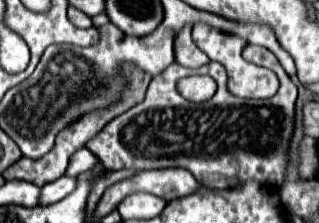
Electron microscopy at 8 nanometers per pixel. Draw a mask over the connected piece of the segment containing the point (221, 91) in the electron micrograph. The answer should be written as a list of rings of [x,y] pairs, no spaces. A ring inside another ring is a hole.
[[[248,44],[243,57],[256,65],[271,68],[281,86],[269,100],[241,100],[227,92],[225,68],[207,62],[201,68],[185,68],[171,64],[163,74],[151,80],[147,96],[141,104],[113,118],[99,134],[85,144],[107,170],[153,170],[153,168],[187,168],[199,184],[207,188],[237,188],[241,182],[257,180],[279,188],[285,178],[287,144],[293,132],[297,86],[285,74],[277,58],[261,48]],[[209,74],[217,82],[217,92],[209,102],[187,102],[175,88],[181,76]]]

